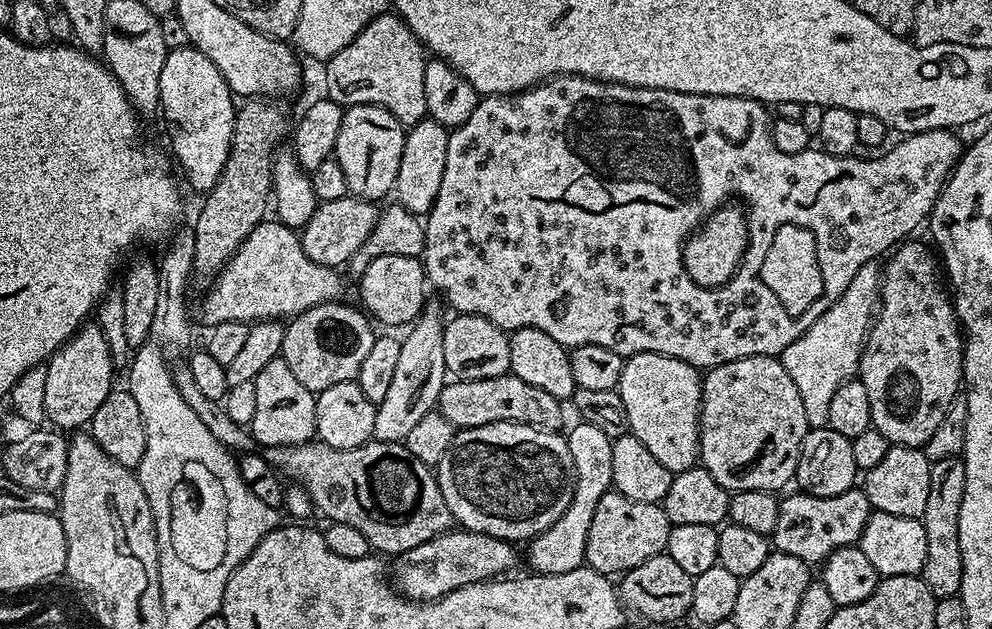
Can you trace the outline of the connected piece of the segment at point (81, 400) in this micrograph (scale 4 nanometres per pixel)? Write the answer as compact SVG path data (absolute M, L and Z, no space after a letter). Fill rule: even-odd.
M93 322L85 323L46 364L45 414L60 430L80 430L91 425L98 406L112 393L112 348L108 336Z

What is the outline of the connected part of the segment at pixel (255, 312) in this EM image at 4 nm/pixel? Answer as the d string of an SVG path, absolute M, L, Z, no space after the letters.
M265 218L258 227L242 242L242 246L230 258L230 262L215 277L212 289L204 300L200 312L204 315L205 325L222 322L242 322L251 325L258 320L279 320L291 318L310 310L319 304L330 304L341 299L344 284L340 281L341 273L334 268L327 268L314 262L300 244L300 237L293 229L280 223L275 218Z

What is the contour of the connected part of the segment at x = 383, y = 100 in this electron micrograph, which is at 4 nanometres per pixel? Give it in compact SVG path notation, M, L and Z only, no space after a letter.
M381 14L371 20L358 35L351 40L338 54L334 54L323 65L324 88L327 99L341 106L369 104L382 106L398 118L402 126L411 126L428 115L426 110L426 49L420 39L410 30L405 20L395 14Z

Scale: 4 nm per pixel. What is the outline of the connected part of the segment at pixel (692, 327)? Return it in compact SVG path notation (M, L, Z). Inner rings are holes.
M553 76L552 79L545 80L544 83L538 84L534 88L527 88L525 92L518 92L510 96L483 97L479 106L474 110L474 114L470 114L470 118L466 118L466 122L462 122L462 126L451 129L448 133L446 170L442 170L442 186L438 186L438 198L434 202L432 209L428 211L424 225L424 254L422 259L427 283L431 287L433 284L441 292L439 295L446 301L447 307L456 308L454 310L457 313L480 315L508 334L517 332L520 328L537 328L546 334L550 334L550 338L554 338L554 342L558 342L569 350L581 348L582 346L606 346L606 350L614 350L614 354L625 358L634 354L642 354L643 352L666 354L670 358L678 358L698 370L707 370L714 366L722 366L726 362L734 362L738 358L750 358L751 356L779 357L786 350L786 346L790 346L790 342L794 342L794 338L798 338L806 330L810 330L810 326L814 326L814 322L818 322L818 318L822 318L822 314L826 314L826 310L830 310L830 306L834 306L834 302L838 302L838 298L842 298L846 286L850 286L850 282L854 282L854 274L858 274L858 270L862 270L862 266L873 263L877 259L875 256L882 255L881 257L883 257L885 254L891 253L897 245L907 241L911 237L908 235L923 220L925 223L931 217L932 207L936 204L936 199L939 198L940 191L944 188L944 183L948 181L949 176L951 176L957 162L960 160L962 143L960 144L959 138L956 137L959 135L955 131L939 128L938 130L926 130L925 132L914 132L905 135L903 138L897 139L900 141L897 142L896 148L890 149L891 147L889 147L883 154L869 155L872 156L869 160L859 160L859 155L856 154L851 156L831 156L823 150L809 150L799 152L798 154L782 154L782 150L778 150L778 146L774 146L774 138L772 137L773 117L770 115L770 112L768 116L768 112L769 109L761 104L760 101L742 98L741 96L707 96L706 94L686 94L685 92L658 90L657 88L631 88L625 84L606 84L602 80L591 80L585 76ZM736 195L740 195L744 199L740 200L746 209L748 219L748 248L744 252L743 263L737 269L736 275L728 283L718 288L703 288L700 285L696 285L691 280L690 274L684 269L684 243L717 208L721 205L727 205L733 199L731 196Z

